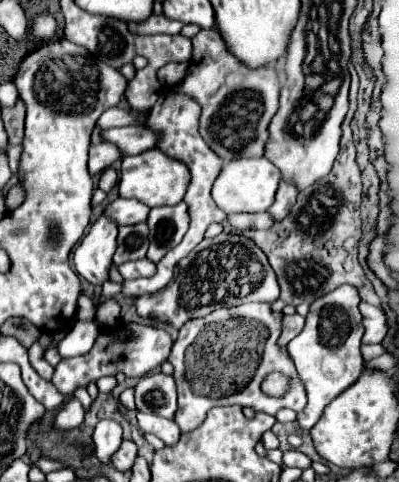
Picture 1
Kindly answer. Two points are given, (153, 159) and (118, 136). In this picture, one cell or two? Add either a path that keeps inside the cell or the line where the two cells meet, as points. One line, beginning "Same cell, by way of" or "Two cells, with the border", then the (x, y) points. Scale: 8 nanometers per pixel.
Two cells, with the border (124, 156), (142, 154), (147, 150), (152, 150), (153, 148), (157, 147)

